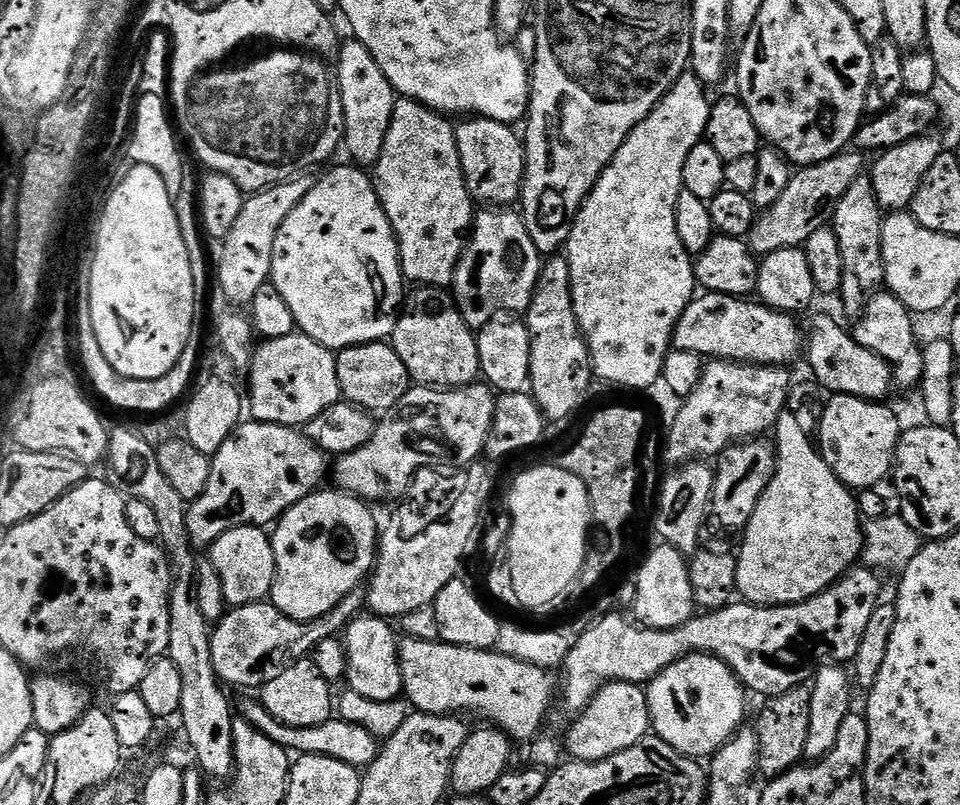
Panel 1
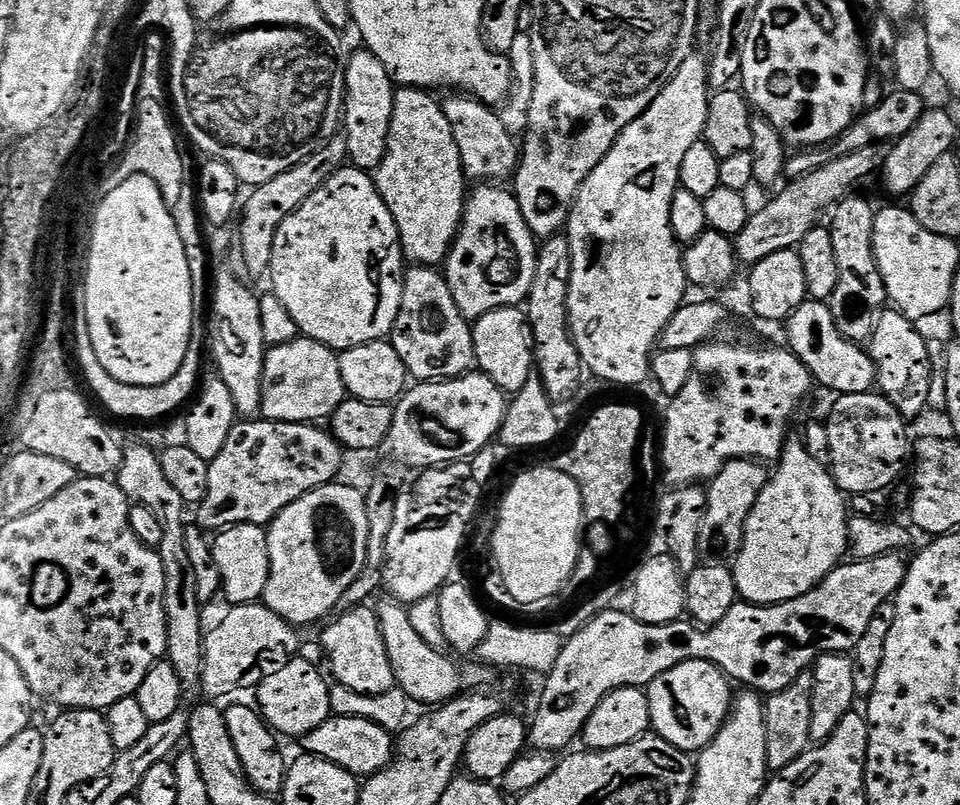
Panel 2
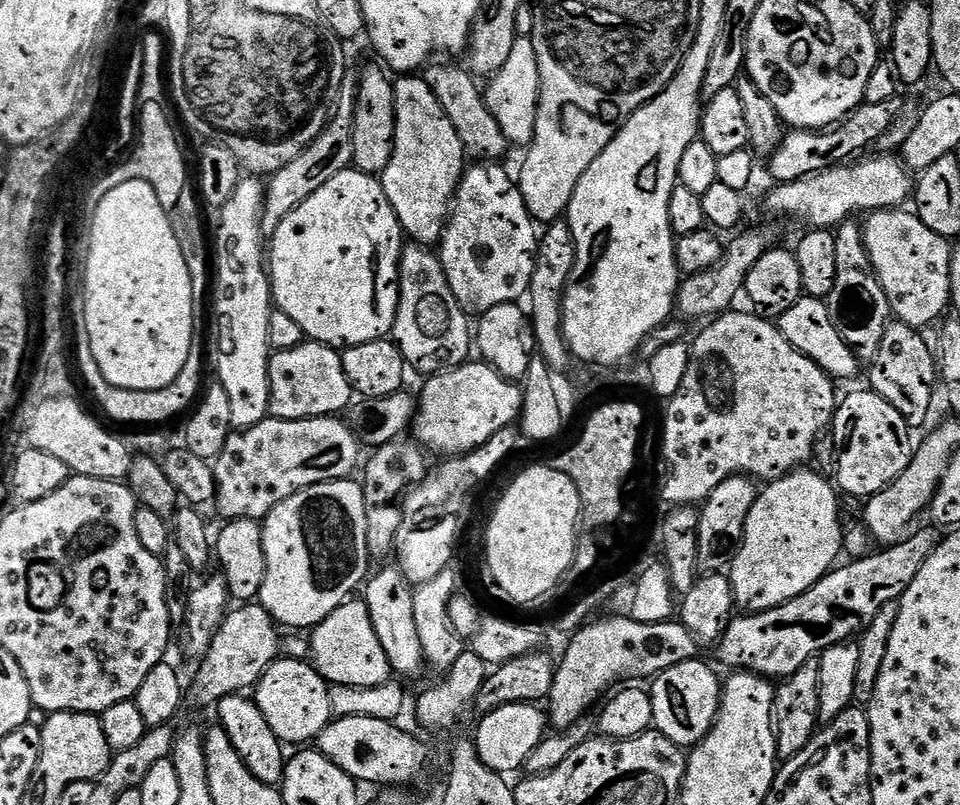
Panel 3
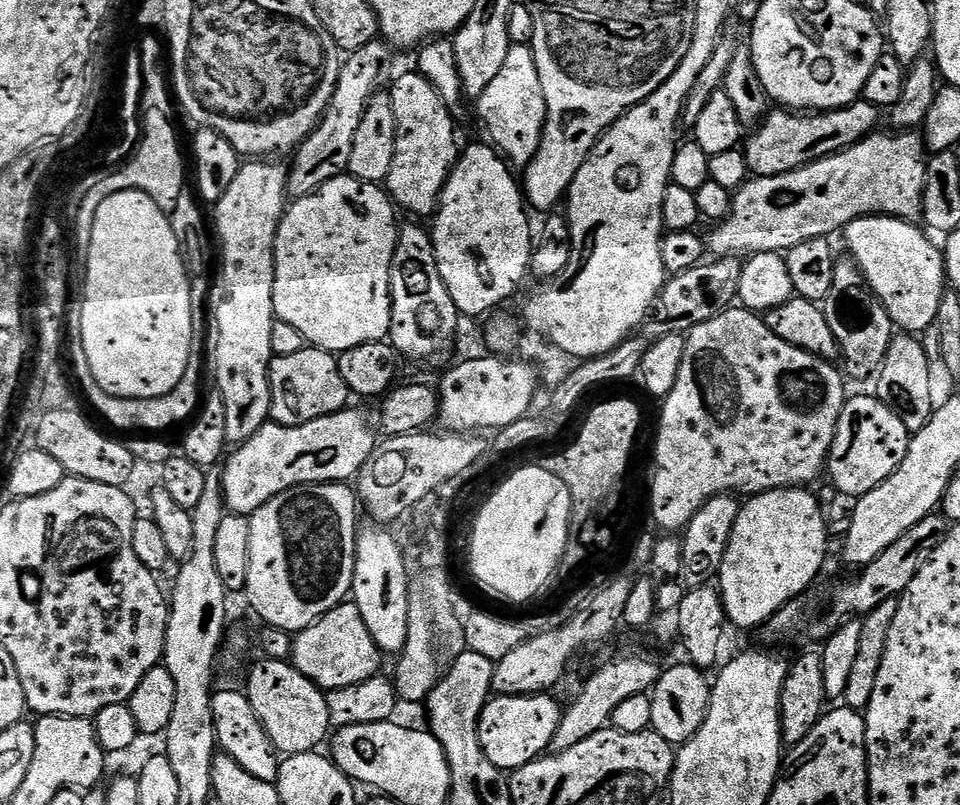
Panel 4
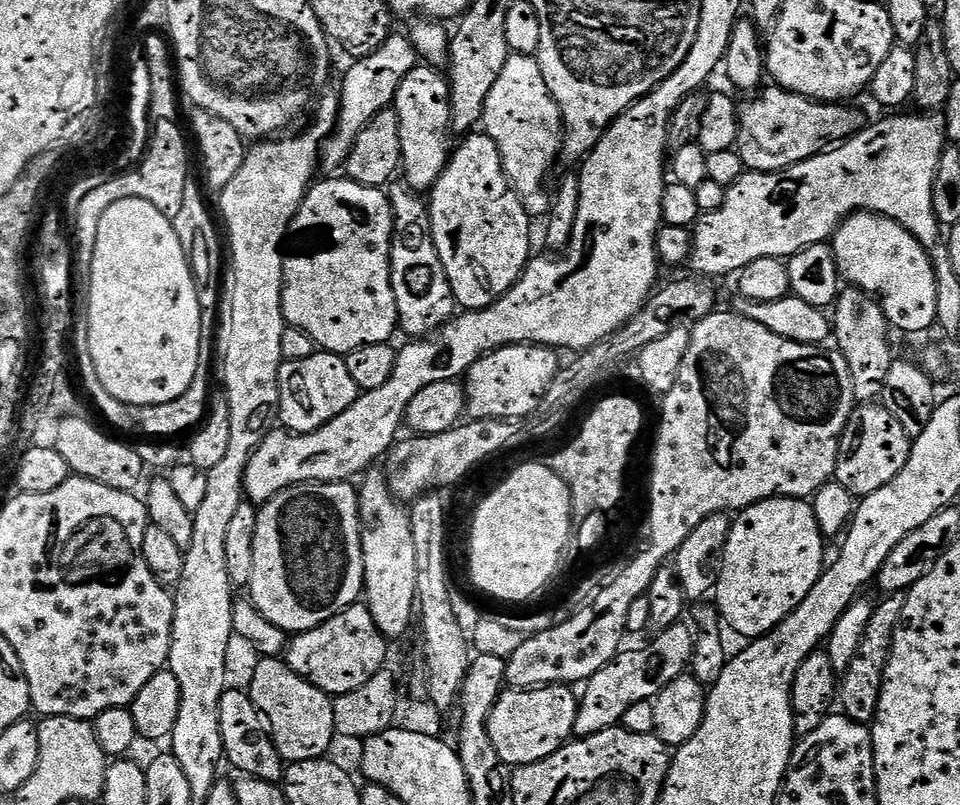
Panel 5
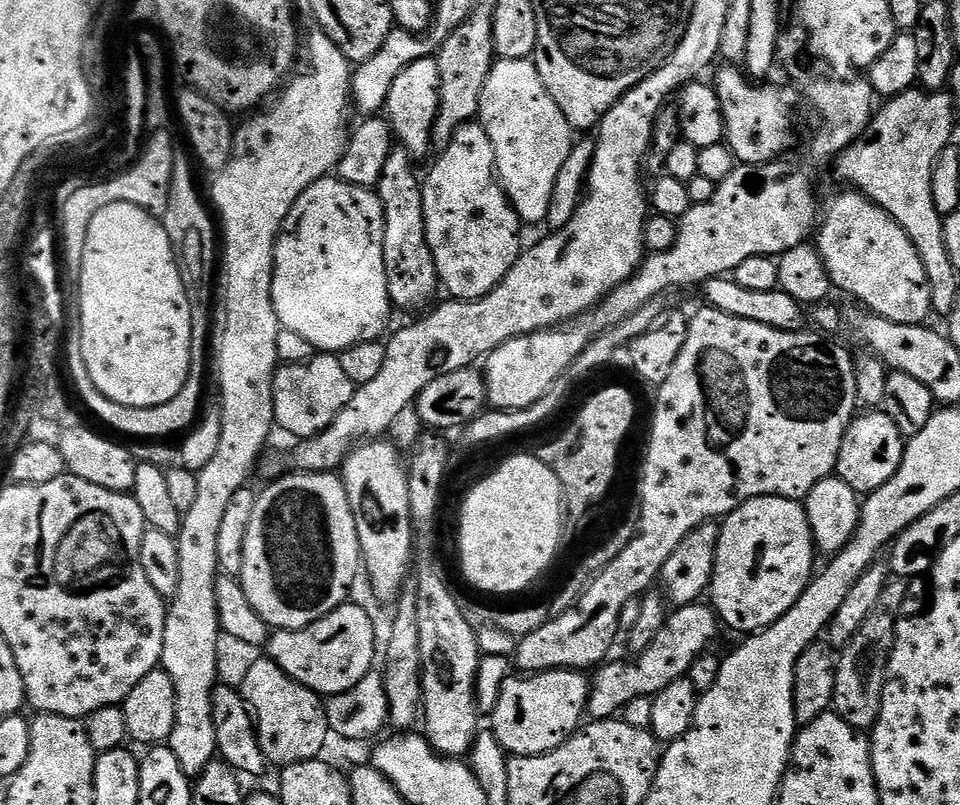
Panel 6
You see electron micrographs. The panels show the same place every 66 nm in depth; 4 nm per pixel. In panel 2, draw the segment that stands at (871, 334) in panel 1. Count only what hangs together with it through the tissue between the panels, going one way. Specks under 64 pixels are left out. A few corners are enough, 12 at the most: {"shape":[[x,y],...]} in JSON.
{"shape":[[885,310],[866,351],[879,395],[905,418],[929,407],[925,334]]}

